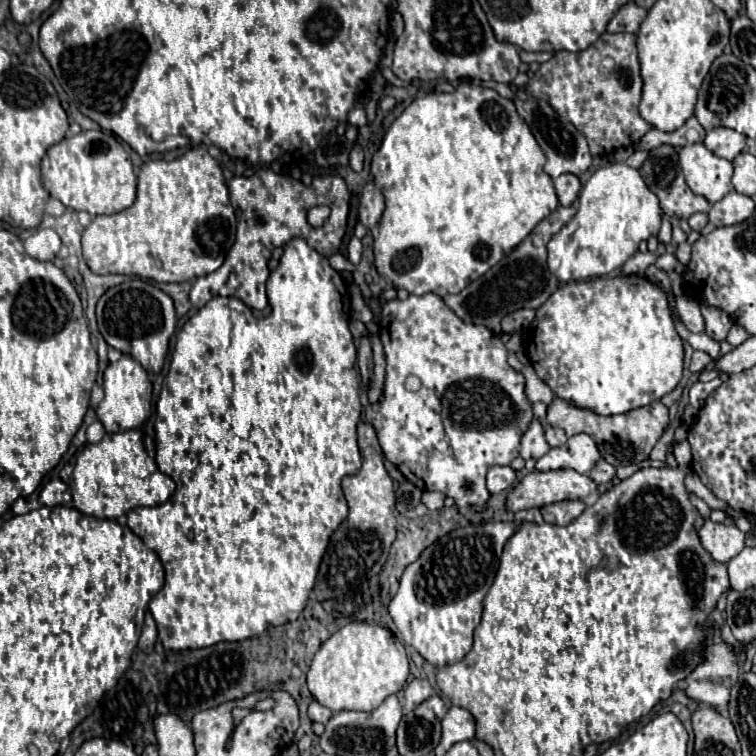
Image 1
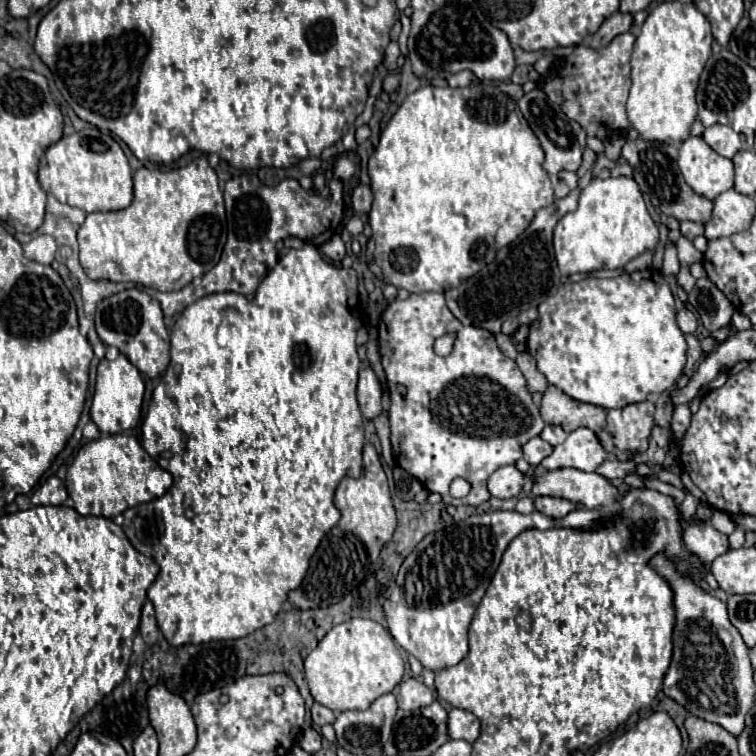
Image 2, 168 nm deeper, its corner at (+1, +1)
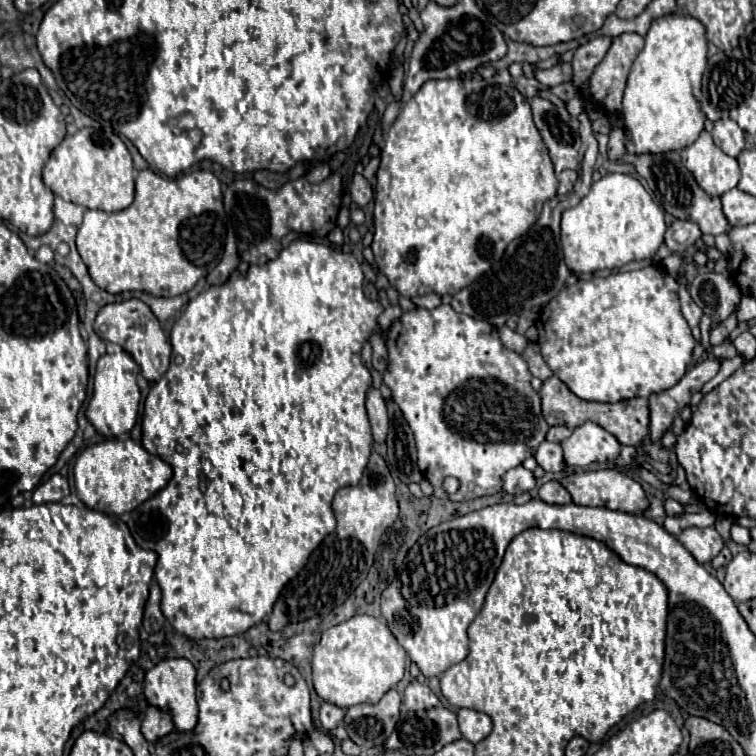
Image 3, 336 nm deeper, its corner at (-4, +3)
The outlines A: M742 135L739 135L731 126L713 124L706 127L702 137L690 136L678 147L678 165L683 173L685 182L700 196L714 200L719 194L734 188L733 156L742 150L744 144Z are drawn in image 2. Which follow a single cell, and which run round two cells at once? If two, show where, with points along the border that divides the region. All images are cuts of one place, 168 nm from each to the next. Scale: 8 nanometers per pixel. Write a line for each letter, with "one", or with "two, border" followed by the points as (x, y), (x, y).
A: two, border (702, 136), (702, 139), (710, 147), (724, 157), (731, 159)

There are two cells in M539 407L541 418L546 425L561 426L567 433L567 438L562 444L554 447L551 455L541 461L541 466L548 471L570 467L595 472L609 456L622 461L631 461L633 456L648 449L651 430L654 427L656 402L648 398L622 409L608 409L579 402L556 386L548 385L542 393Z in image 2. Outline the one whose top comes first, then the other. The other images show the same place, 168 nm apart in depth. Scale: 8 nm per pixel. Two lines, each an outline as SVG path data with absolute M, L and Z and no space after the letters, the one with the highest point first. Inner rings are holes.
M548 385L545 392L542 393L539 407L541 418L546 425L561 426L567 435L580 426L589 427L597 435L599 442L601 442L603 449L607 451L609 456L622 461L631 461L634 458L633 456L648 449L651 430L654 427L653 416L656 411L656 402L648 398L643 402L629 404L622 409L608 409L602 408L602 406L594 406L594 404L586 404L586 402L579 402L579 400L567 396L556 386Z
M580 426L570 432L562 444L554 447L551 455L541 461L541 466L548 471L570 467L595 472L608 457L593 430Z

